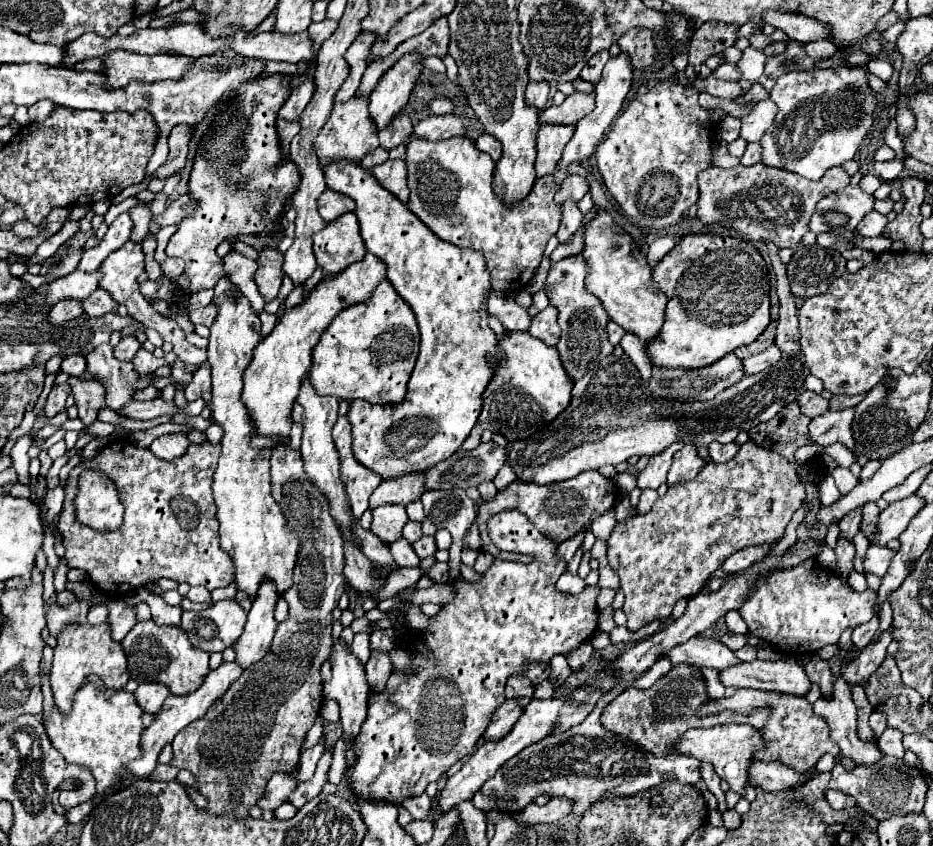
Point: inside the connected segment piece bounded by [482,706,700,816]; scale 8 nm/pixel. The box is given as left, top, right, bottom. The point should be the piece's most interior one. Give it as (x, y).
(588, 762)

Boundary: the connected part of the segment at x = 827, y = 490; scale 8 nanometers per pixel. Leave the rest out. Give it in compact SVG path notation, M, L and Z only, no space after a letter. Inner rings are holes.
M826 474L820 484L820 499L823 506L830 506L841 498L842 494L835 485L831 474Z

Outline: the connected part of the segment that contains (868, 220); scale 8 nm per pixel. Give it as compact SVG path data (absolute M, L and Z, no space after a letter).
M872 210L870 214L866 214L864 216L864 220L860 222L860 226L856 228L862 236L880 236L882 234L882 230L884 230L884 226L886 226L886 216L882 216L880 212L876 212L876 210Z

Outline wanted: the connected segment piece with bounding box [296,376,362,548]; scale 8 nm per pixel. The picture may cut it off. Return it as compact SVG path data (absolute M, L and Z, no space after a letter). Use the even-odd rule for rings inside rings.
M308 376L302 380L302 388L298 394L298 400L304 406L304 434L302 434L302 460L304 460L304 472L308 474L308 480L328 498L328 506L330 506L330 514L336 520L340 532L348 538L350 544L354 544L356 548L362 548L358 536L352 530L352 524L356 522L356 516L352 514L352 506L348 502L348 494L344 490L344 482L340 478L340 458L338 458L338 450L332 442L332 426L338 418L338 398L334 396L318 396L316 390L312 388Z

